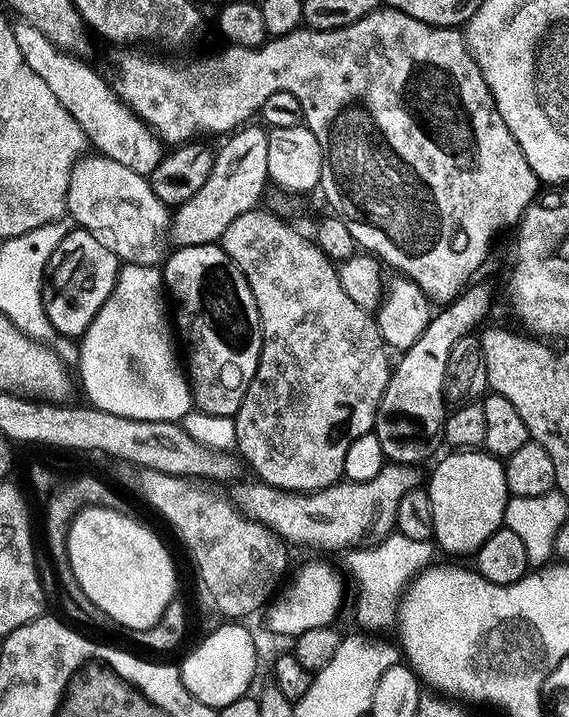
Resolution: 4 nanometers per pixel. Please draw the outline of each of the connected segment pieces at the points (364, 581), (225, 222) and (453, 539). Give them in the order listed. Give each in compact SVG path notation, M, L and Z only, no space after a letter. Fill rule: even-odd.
M393 534L378 544L351 549L344 560L350 575L356 579L356 620L364 630L380 630L397 623L401 599L408 587L425 568L433 563L433 545L429 542L414 542Z
M241 127L225 139L228 141L216 152L214 170L210 170L210 178L206 178L198 194L175 205L170 216L170 240L173 240L173 245L185 248L215 244L222 234L226 234L226 226L230 226L238 214L246 214L261 203L264 187L270 184L266 166L268 134L263 127L252 127Z
M452 450L436 464L432 477L426 480L430 494L430 506L434 510L434 530L432 540L435 547L452 556L471 557L494 534L504 522L506 502L510 495L506 486L506 474L503 463L497 457L491 456L486 450Z

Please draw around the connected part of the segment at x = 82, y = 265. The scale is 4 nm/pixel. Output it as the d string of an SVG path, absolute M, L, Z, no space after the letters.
M70 230L65 234L44 270L42 302L46 318L50 318L54 330L69 338L83 336L90 322L94 322L98 310L102 310L106 298L110 298L121 267L121 261L113 252L106 250L102 242L98 242L93 232Z

